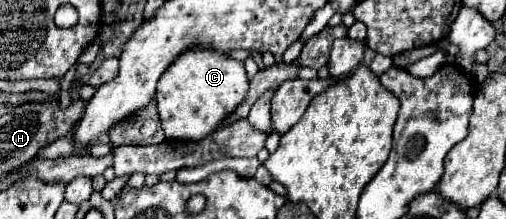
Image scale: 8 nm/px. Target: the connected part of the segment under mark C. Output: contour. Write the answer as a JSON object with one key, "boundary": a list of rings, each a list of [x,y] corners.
{"boundary":[[[202,45],[186,49],[186,53],[182,53],[170,69],[162,73],[154,97],[166,139],[202,141],[242,103],[246,93],[248,77],[242,61],[214,49],[204,49]]]}

